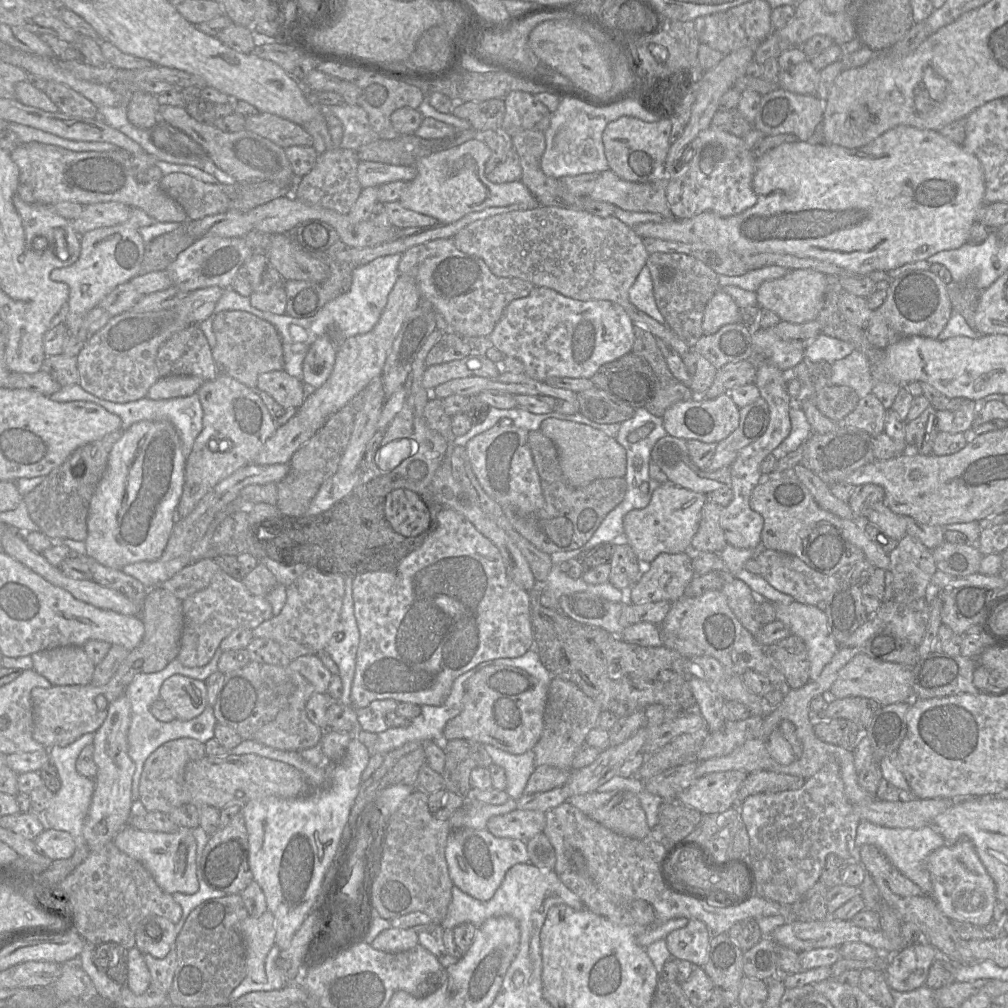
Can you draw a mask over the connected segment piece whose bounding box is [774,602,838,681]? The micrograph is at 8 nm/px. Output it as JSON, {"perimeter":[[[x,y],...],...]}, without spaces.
{"perimeter":[[[797,602],[775,604],[774,609],[776,620],[785,624],[791,635],[799,637],[805,643],[810,662],[809,681],[816,680],[838,649],[825,612],[817,606]]]}

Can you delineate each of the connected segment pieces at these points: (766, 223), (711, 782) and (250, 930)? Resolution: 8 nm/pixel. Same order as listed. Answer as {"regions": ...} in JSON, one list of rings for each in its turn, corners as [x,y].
{"regions":[[[[898,125],[876,139],[859,148],[845,148],[839,145],[800,141],[783,143],[756,159],[753,190],[758,195],[757,203],[740,214],[721,217],[713,212],[703,212],[692,218],[666,218],[661,223],[646,222],[633,227],[641,238],[658,238],[667,241],[684,243],[704,242],[725,247],[741,256],[779,253],[790,254],[799,258],[815,258],[833,263],[859,276],[867,276],[876,270],[890,271],[904,264],[927,260],[932,255],[961,247],[968,242],[970,229],[977,220],[980,209],[985,205],[985,176],[978,158],[967,151],[963,145],[957,145],[945,138],[938,131],[918,129],[907,125]]],[[[741,770],[706,774],[680,791],[676,801],[696,809],[701,814],[724,812],[735,806],[739,787],[747,774]]],[[[270,911],[260,917],[248,916],[240,923],[246,949],[247,976],[255,983],[266,983],[265,959],[275,944],[275,919]]]]}

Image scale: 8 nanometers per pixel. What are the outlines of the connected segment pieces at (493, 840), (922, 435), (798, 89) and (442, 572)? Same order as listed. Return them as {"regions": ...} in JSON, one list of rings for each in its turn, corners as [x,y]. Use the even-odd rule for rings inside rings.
{"regions":[[[[468,827],[451,832],[445,848],[445,858],[453,885],[480,901],[488,901],[493,897],[512,866],[529,863],[525,842],[496,837],[488,829]]],[[[929,406],[918,418],[905,422],[905,440],[913,453],[932,454],[933,440],[939,432],[936,426],[936,412],[936,409]]],[[[807,59],[787,70],[780,70],[778,84],[780,88],[795,94],[816,94],[819,76],[820,71]]],[[[443,507],[437,513],[436,528],[393,570],[356,576],[352,595],[360,632],[351,688],[351,705],[355,709],[385,699],[441,706],[457,677],[481,662],[520,657],[534,643],[529,592],[508,577],[499,549],[451,508]]]]}

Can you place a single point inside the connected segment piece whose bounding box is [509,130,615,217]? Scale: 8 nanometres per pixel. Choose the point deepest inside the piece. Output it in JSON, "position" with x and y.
{"position":[530,145]}

